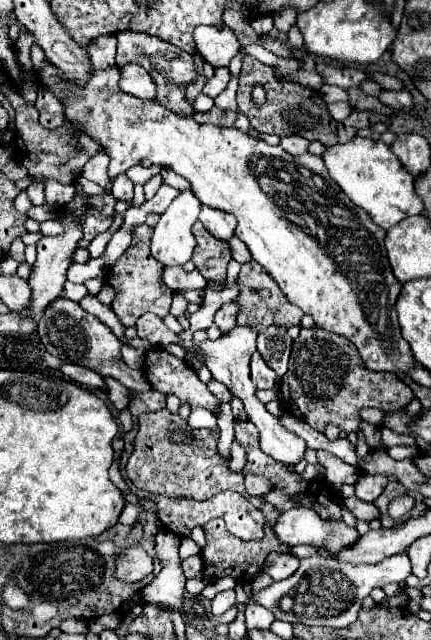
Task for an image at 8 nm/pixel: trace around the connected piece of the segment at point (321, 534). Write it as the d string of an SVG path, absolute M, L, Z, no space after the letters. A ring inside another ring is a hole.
M303 506L283 512L277 520L275 534L291 548L299 544L331 548L331 556L337 556L341 550L351 548L355 540L359 540L357 530L347 526L341 518L323 520L315 510Z

